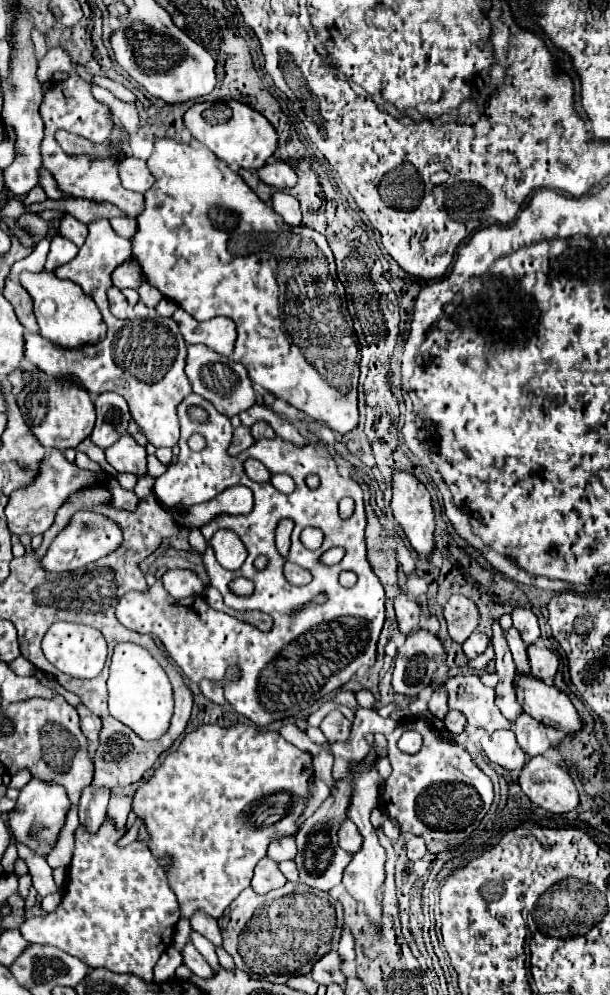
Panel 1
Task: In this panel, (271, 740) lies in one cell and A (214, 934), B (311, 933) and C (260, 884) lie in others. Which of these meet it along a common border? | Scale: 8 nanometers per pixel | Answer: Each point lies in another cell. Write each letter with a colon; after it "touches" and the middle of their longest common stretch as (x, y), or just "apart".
A: touches (204, 911)
B: touches (233, 899)
C: touches (253, 870)

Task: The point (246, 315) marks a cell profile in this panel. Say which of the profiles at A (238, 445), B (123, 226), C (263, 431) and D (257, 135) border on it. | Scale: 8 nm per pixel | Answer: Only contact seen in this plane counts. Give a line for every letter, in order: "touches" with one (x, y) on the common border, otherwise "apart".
A: apart
B: touches (136, 229)
C: apart
D: touches (214, 154)

